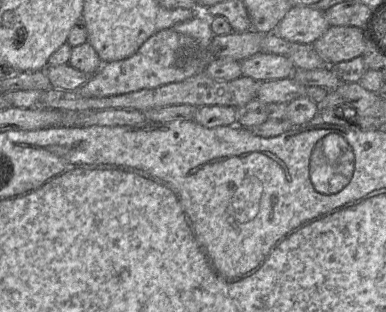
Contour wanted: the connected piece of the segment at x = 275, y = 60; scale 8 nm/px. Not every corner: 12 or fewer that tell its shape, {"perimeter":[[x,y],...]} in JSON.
{"perimeter":[[266,52],[240,61],[258,82],[289,78],[289,57]]}

